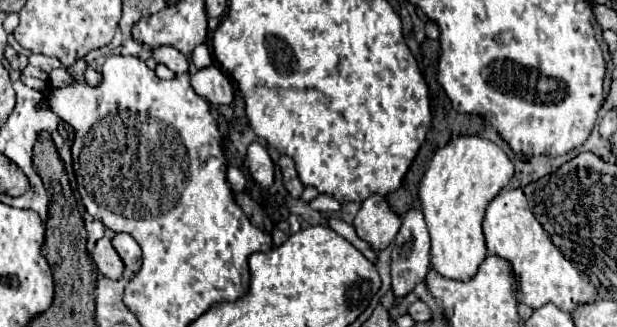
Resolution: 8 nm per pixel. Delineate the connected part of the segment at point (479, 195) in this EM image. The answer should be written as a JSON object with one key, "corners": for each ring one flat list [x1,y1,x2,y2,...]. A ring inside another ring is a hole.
{"corners":[[461,135,441,147,419,187,421,209,431,235,431,267,447,279,467,281,487,257,481,221,493,197,509,185,513,177,509,155,493,141,479,135]]}

